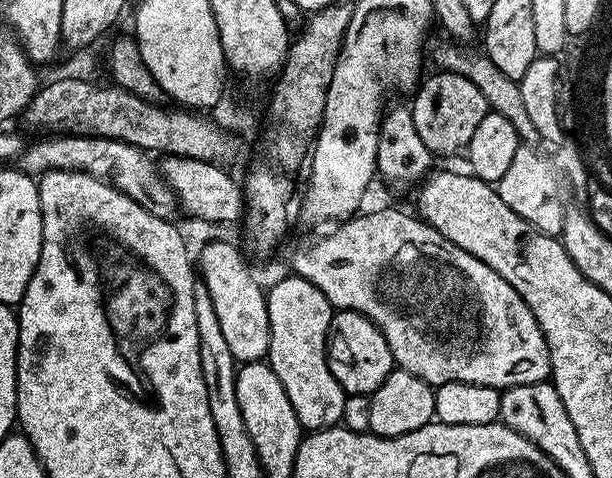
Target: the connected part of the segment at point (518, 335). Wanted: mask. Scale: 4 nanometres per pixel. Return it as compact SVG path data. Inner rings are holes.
M382 207L379 211L359 213L345 221L339 222L335 231L330 231L327 235L322 235L319 239L314 239L311 243L306 243L303 247L298 247L290 255L289 270L295 275L299 275L304 281L312 281L324 297L328 297L330 306L339 311L355 311L364 317L372 320L384 333L384 341L388 341L388 349L392 353L395 364L401 370L411 371L414 376L420 378L431 386L438 384L451 383L452 381L464 381L468 384L484 384L496 388L499 391L508 390L514 386L534 385L545 382L550 376L551 359L548 353L547 341L535 315L528 309L527 303L512 285L508 284L504 278L500 277L494 269L484 265L470 253L464 252L458 246L453 245L452 241L445 239L436 229L432 229L427 223L423 223L417 214L401 211L398 207ZM450 333L450 348L443 349L440 343L446 343L446 337Z

